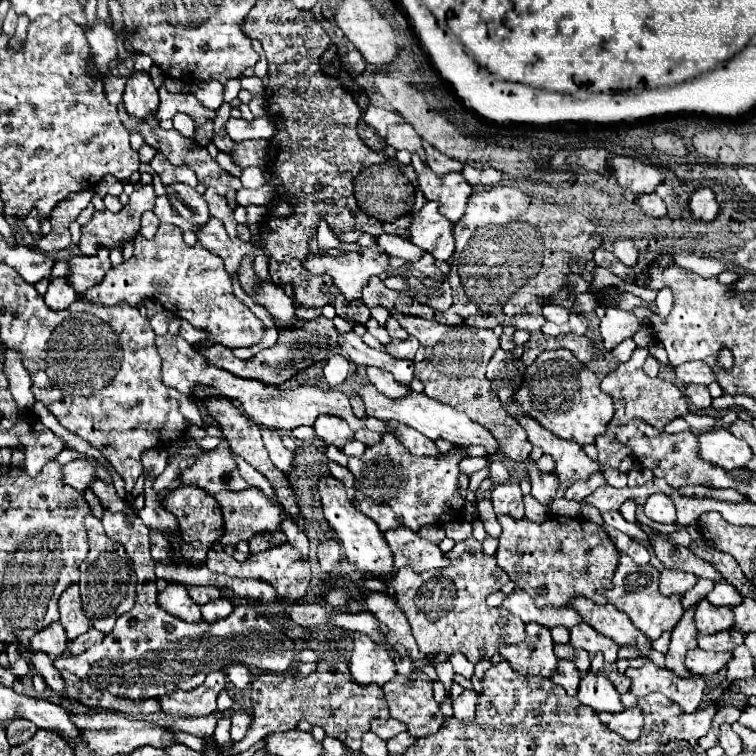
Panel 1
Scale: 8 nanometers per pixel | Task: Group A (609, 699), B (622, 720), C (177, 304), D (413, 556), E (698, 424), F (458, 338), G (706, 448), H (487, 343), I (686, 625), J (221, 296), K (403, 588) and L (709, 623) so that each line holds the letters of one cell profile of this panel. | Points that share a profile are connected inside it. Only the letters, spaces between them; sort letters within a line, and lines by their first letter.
A
B
C J
D
E
F H
G
I
K
L

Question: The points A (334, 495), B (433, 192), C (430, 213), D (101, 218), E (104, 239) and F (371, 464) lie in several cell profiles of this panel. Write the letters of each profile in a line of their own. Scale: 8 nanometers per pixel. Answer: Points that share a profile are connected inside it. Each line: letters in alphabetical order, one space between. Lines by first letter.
A
B
C
D E
F

